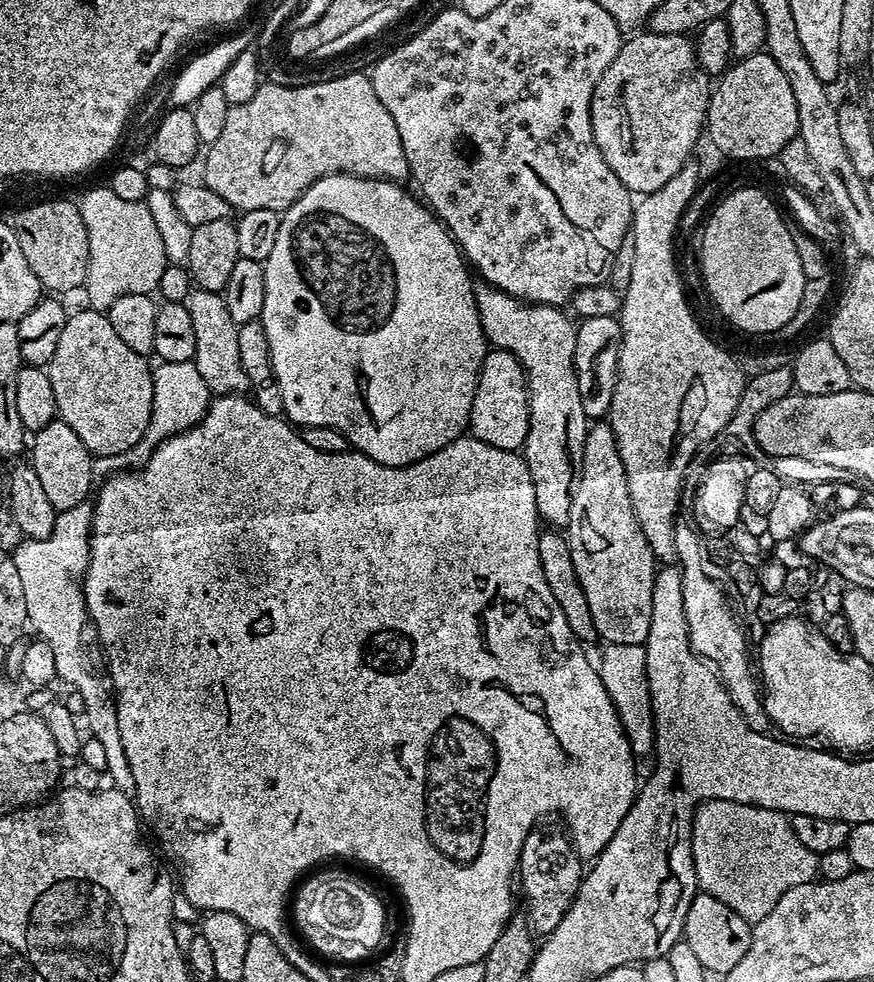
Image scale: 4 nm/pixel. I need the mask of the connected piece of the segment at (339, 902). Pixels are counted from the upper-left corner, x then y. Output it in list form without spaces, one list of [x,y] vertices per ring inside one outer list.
[[[319,872],[312,874],[317,876],[309,875],[295,889],[295,931],[303,937],[307,947],[321,957],[329,956],[332,960],[364,960],[362,962],[379,957],[376,955],[383,950],[388,936],[396,932],[396,920],[392,917],[387,902],[366,881],[359,880],[348,872]]]

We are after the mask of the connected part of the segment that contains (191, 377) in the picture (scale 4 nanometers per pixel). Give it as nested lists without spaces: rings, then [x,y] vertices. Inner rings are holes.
[[[157,363],[152,368],[152,385],[154,386],[154,402],[150,414],[150,426],[146,434],[128,452],[117,456],[101,456],[98,460],[98,468],[104,474],[116,474],[129,466],[142,466],[152,457],[152,451],[162,441],[168,440],[171,436],[177,436],[180,432],[186,432],[195,426],[203,416],[208,413],[210,393],[206,382],[202,382],[202,374],[198,374],[195,364],[166,364]],[[158,365],[158,366],[157,366]],[[127,464],[132,464],[128,465]],[[125,467],[125,468],[124,468]]]

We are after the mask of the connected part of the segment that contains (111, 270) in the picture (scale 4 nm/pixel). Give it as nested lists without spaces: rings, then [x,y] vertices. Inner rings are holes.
[[[102,186],[90,189],[78,200],[78,207],[82,222],[86,222],[86,234],[90,242],[88,278],[83,286],[83,291],[88,292],[87,307],[106,310],[118,296],[155,293],[160,286],[162,270],[168,267],[170,261],[159,226],[151,217],[147,203],[126,202],[108,186]]]

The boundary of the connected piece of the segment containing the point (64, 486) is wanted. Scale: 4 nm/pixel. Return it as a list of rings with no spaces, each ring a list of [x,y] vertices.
[[[57,418],[50,422],[50,426],[46,426],[41,432],[35,433],[33,440],[36,441],[33,444],[31,441],[30,444],[30,452],[32,448],[30,463],[34,474],[38,474],[38,478],[42,482],[42,490],[46,493],[46,498],[50,498],[50,506],[54,506],[57,512],[65,512],[74,506],[85,503],[93,491],[92,468],[94,472],[94,457],[92,453],[86,450],[86,446],[82,446],[82,438],[78,438],[78,434],[74,434],[74,430],[70,430],[70,426],[66,426],[64,420]]]

